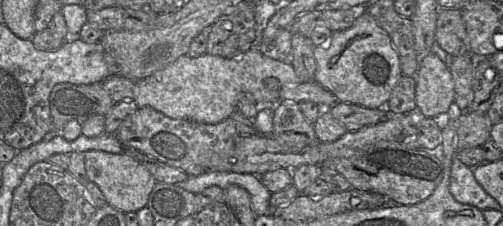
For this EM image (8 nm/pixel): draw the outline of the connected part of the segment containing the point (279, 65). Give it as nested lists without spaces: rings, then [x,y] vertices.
[[[252,47],[241,56],[230,59],[208,53],[196,58],[182,55],[162,70],[135,82],[133,100],[138,107],[149,106],[173,119],[214,124],[230,117],[237,110],[237,102],[244,95],[251,95],[259,104],[276,104],[280,101],[280,92],[283,87],[300,83],[301,79],[289,61],[271,58],[264,55],[259,49]]]

